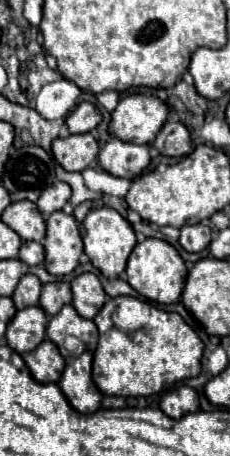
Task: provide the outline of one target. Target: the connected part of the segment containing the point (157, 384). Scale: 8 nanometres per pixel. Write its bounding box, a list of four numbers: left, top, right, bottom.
[93,296,203,394]

